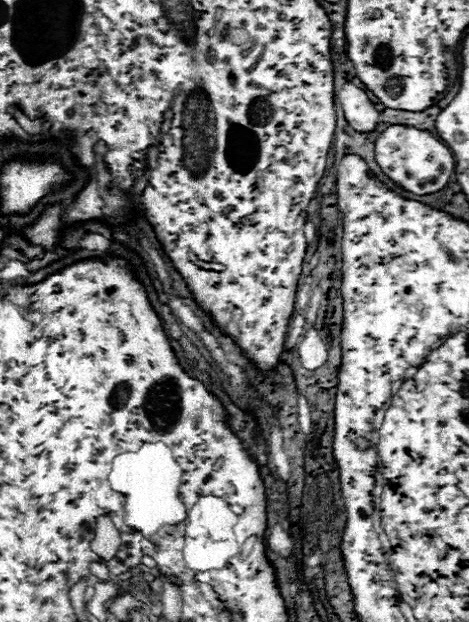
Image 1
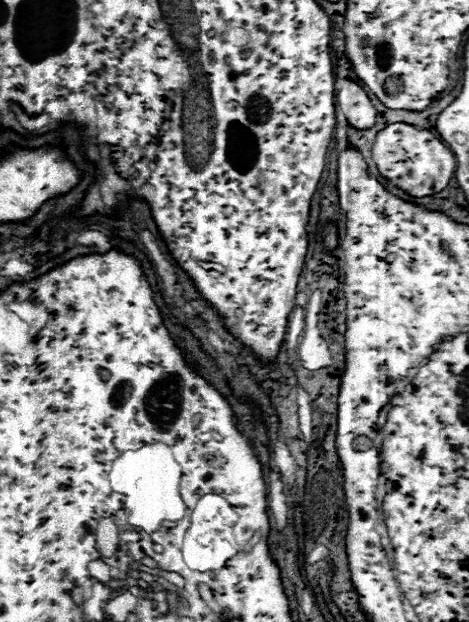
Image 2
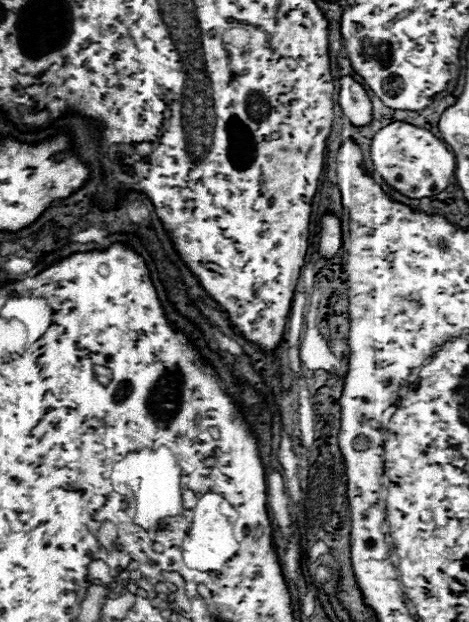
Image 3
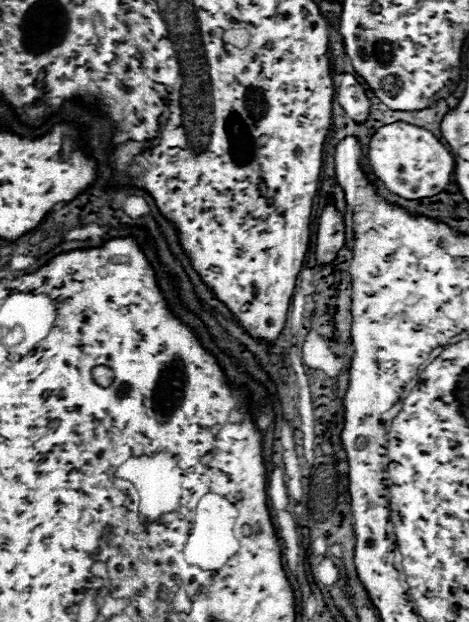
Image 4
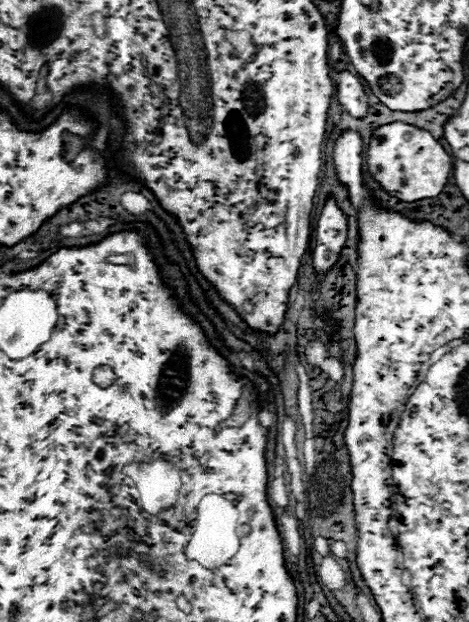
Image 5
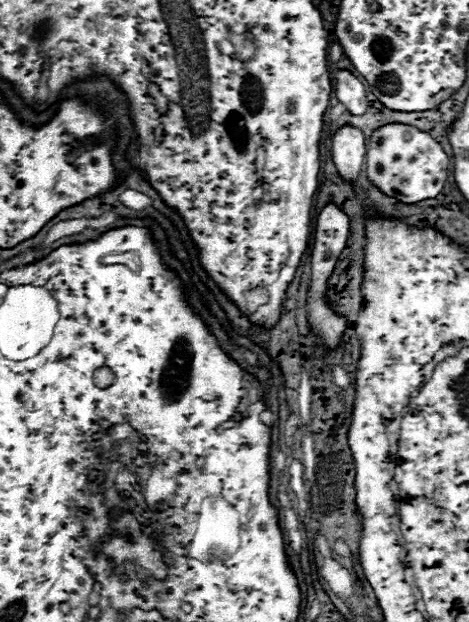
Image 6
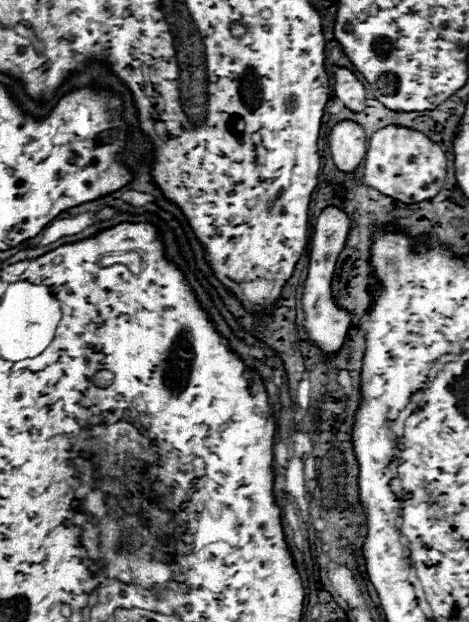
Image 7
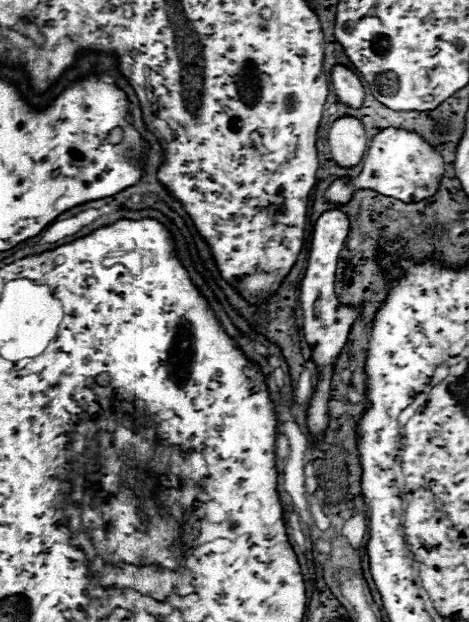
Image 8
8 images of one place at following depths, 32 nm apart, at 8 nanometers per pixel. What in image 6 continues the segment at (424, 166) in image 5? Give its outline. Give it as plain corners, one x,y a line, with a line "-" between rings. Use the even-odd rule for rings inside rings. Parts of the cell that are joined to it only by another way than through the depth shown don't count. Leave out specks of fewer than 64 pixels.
386,124
368,140
366,178
386,196
410,204
434,198
442,192
448,178
448,162
446,152
430,134
406,124

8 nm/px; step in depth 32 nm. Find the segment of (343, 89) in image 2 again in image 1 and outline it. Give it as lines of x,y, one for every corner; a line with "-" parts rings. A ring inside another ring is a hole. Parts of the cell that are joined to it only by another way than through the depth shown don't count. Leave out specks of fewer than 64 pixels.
344,82
336,100
348,120
348,124
358,132
370,132
378,124
378,110
366,96
366,92
352,82

